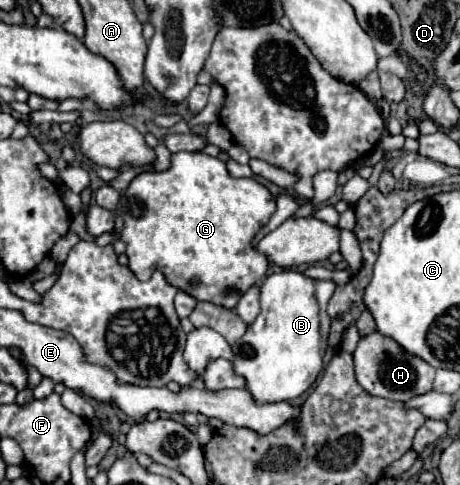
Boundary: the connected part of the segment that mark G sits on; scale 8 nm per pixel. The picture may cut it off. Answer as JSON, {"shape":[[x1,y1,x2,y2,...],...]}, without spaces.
{"shape":[[179,151,171,155,171,167,167,171,143,171,139,173,121,197,123,231,121,239,127,243,129,269,147,281,149,275,159,269,169,283,181,291,189,291,199,301,213,301,217,305,233,309,241,295,265,277,267,259,261,259,259,251,251,247,253,235,275,213,275,197,271,191,255,179,235,179,229,175,227,165,203,151]]}

